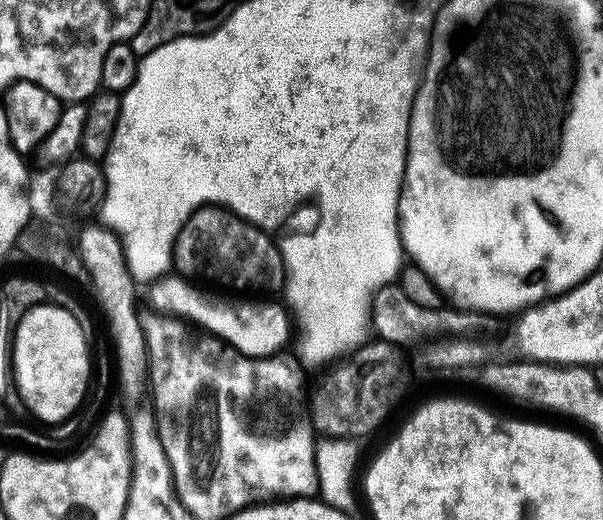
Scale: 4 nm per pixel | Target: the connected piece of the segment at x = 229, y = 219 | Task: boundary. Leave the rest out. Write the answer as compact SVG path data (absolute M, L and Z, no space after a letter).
M216 205L198 208L187 220L179 237L173 243L173 267L176 274L190 281L196 281L201 285L214 283L217 287L234 287L235 290L241 291L237 293L248 293L253 297L272 296L269 295L272 291L280 292L285 286L285 266L276 242L246 219L240 219L234 211Z

